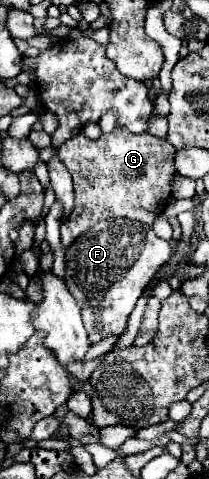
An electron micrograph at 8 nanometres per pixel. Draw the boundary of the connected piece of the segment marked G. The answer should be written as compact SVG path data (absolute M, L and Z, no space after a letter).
M116 126L110 134L102 134L98 140L90 140L82 134L66 140L58 148L58 156L74 178L76 204L68 222L62 224L64 248L68 248L80 234L96 226L100 220L122 218L122 208L126 206L134 206L128 218L142 218L148 212L152 212L154 218L160 216L172 196L170 184L176 176L172 162L174 152L176 148L168 140L148 132L134 134L126 126Z

